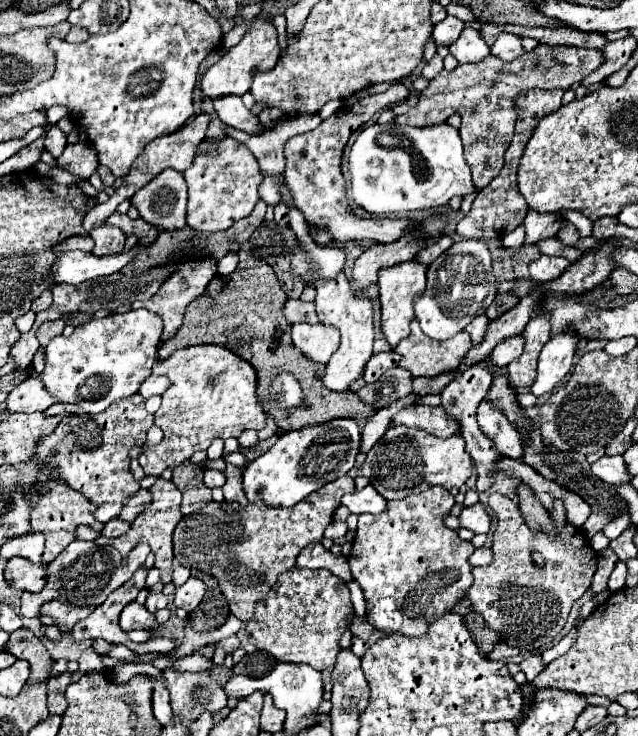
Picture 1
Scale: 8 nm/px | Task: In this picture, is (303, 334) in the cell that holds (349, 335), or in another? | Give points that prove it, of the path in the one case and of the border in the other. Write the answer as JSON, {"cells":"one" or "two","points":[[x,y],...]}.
{"cells":"two","points":[[319,322],[337,329],[340,336],[338,350],[332,355],[332,358],[325,366]]}

